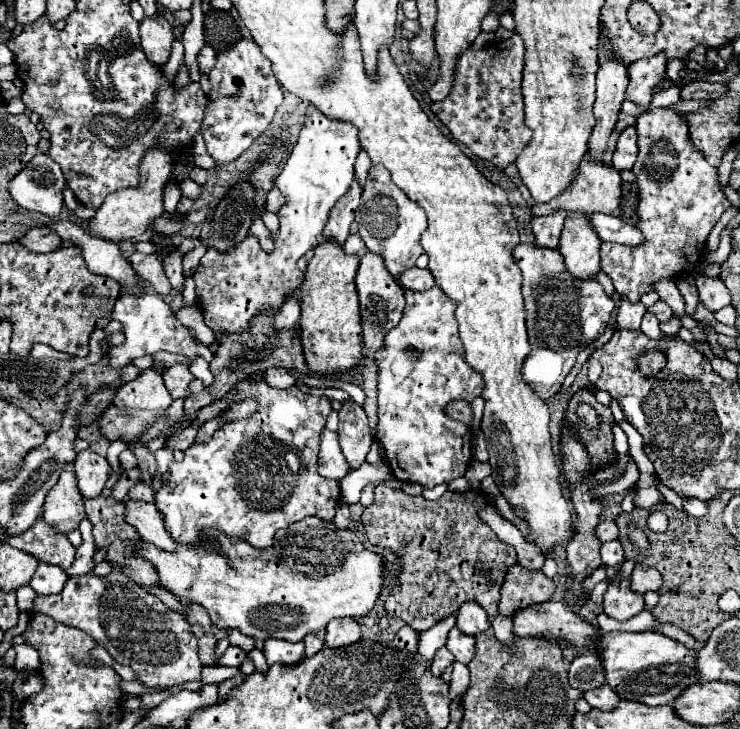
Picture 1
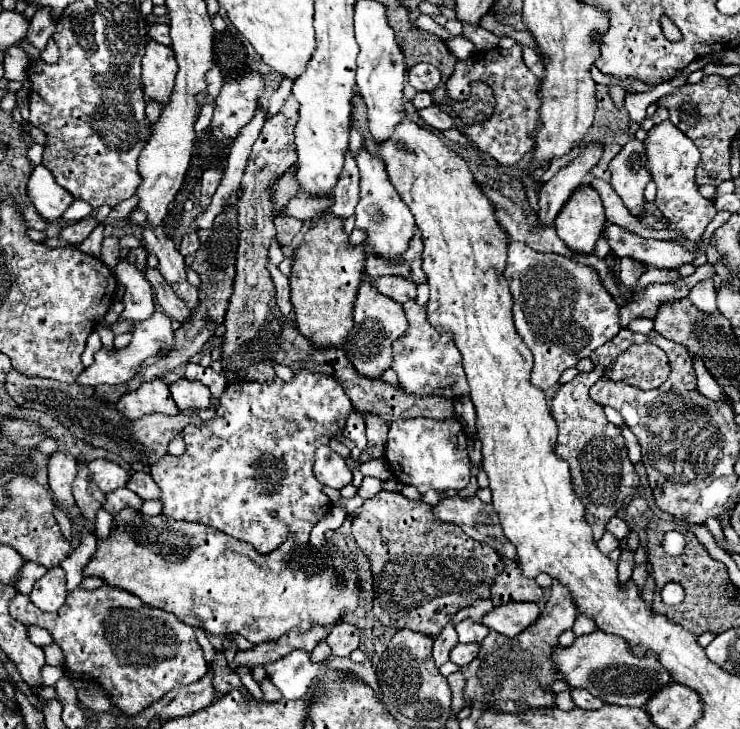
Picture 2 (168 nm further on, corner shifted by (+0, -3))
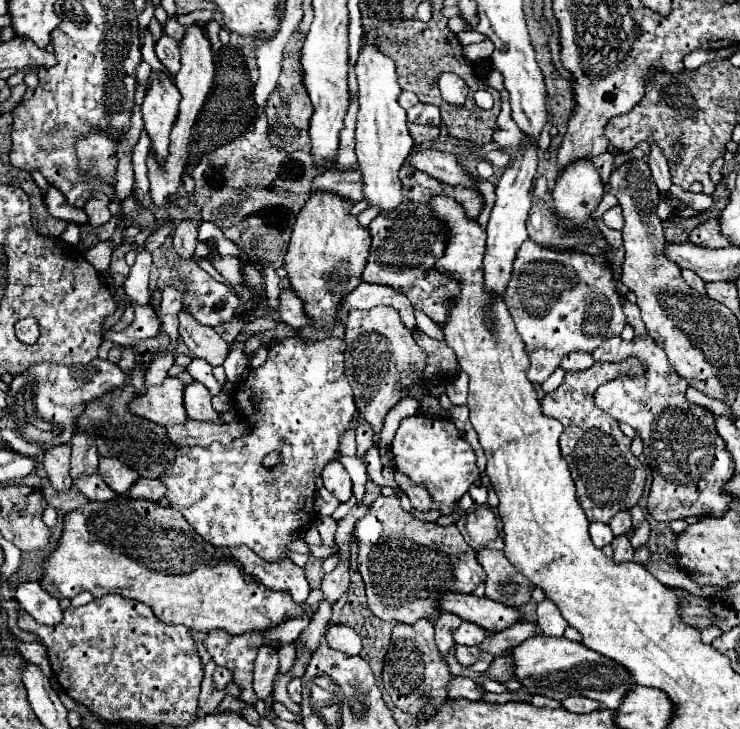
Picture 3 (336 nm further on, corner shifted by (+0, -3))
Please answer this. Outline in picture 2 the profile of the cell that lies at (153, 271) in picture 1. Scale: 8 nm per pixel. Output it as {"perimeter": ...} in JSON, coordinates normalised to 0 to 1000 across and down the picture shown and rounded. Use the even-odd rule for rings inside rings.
{"perimeter":[[[196,369],[196,380],[199,380],[199,385],[207,391],[207,396],[209,396],[209,410],[212,410],[212,416],[215,416],[215,421],[218,421],[231,438],[239,438],[239,440],[245,440],[245,443],[255,440],[258,427],[253,424],[250,413],[245,413],[245,410],[234,402],[234,396],[228,396],[226,385],[220,383],[220,377],[218,377],[212,369]]]}

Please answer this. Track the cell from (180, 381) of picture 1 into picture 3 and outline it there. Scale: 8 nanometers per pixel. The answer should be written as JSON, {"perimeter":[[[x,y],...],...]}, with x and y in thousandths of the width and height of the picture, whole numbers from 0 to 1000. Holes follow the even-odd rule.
{"perimeter":[[[269,523],[250,528],[250,561],[253,561],[255,575],[291,578],[291,580],[296,578],[296,567],[285,556],[285,539]]]}

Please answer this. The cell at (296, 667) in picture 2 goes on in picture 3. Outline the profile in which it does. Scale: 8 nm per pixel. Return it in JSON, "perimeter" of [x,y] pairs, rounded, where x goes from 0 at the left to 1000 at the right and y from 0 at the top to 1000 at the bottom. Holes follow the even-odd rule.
{"perimeter":[[[396,929],[388,937],[388,948],[391,948],[391,956],[396,964],[407,964],[407,929]]]}

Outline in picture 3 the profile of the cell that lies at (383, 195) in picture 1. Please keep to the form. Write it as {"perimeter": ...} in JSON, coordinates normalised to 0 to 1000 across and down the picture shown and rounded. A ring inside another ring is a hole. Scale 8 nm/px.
{"perimeter":[[[493,56],[488,62],[480,103],[485,111],[485,158],[480,182],[480,210],[485,218],[485,235],[491,240],[491,267],[496,284],[509,284],[512,292],[528,292],[545,278],[539,232],[558,204],[558,188],[550,174],[550,155],[539,144],[542,119],[536,114],[534,84],[515,73],[512,62]]]}

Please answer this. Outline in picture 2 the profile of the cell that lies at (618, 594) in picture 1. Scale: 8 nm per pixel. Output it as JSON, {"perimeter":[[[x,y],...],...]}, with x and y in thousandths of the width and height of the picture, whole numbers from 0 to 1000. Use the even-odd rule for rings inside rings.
{"perimeter":[[[845,750],[845,753],[839,756],[836,772],[834,772],[834,783],[836,783],[836,797],[839,797],[839,800],[850,797],[853,783],[855,783],[855,775],[858,775],[858,770],[855,770],[855,756]]]}

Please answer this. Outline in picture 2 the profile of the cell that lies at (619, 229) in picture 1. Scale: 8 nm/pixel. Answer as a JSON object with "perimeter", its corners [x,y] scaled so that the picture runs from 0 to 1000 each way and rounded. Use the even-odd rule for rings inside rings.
{"perimeter":[[[820,309],[818,325],[834,353],[853,353],[893,369],[915,369],[926,361],[936,361],[945,347],[942,342],[926,342],[918,331],[888,331],[850,322],[845,314],[834,314],[834,309]]]}

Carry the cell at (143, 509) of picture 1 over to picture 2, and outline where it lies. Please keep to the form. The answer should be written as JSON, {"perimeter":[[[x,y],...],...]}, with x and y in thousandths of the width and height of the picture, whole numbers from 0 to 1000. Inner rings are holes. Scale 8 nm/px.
{"perimeter":[[[166,668],[166,671],[155,671],[155,674],[150,674],[150,676],[142,679],[139,698],[147,701],[150,706],[155,706],[155,704],[164,701],[166,695],[191,698],[191,690],[193,690],[193,687],[191,687],[180,674],[174,674],[172,668]]]}

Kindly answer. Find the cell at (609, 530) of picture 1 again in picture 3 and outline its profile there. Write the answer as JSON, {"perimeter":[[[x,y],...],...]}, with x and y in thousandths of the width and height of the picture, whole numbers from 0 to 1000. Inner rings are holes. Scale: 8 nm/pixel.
{"perimeter":[[[836,701],[836,704],[823,715],[823,723],[826,723],[826,728],[828,728],[828,734],[831,734],[831,737],[845,734],[845,728],[853,723],[850,701]]]}

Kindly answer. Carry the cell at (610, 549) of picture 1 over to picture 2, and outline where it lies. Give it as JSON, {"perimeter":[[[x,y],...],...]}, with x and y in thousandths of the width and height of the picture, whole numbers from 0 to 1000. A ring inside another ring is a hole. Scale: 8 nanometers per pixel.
{"perimeter":[[[818,728],[818,731],[815,731],[815,737],[807,742],[807,750],[809,750],[809,756],[812,756],[812,759],[823,761],[828,753],[834,753],[834,750],[836,750],[836,742],[828,737],[828,731]]]}

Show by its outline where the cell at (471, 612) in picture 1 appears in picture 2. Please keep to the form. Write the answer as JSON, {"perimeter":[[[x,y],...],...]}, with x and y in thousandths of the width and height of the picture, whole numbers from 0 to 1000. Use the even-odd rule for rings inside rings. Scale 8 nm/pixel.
{"perimeter":[[[626,849],[615,857],[615,863],[620,871],[620,882],[650,882],[661,871],[661,863],[650,855],[642,855],[639,849]]]}

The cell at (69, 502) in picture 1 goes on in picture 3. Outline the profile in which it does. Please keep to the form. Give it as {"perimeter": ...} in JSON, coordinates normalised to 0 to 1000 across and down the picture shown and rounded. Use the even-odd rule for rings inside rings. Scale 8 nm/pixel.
{"perimeter":[[[77,610],[58,624],[58,643],[74,674],[91,676],[99,668],[99,657],[93,654],[93,627],[96,610]]]}

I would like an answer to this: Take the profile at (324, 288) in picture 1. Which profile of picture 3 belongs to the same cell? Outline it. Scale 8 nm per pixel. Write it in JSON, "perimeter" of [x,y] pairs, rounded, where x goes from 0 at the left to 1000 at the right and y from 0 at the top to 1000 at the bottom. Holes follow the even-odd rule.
{"perimeter":[[[420,262],[418,276],[401,295],[393,333],[385,350],[385,369],[393,396],[409,413],[409,424],[420,449],[439,451],[455,443],[461,413],[491,388],[488,374],[496,358],[501,322],[472,292],[474,278],[453,265]]]}

